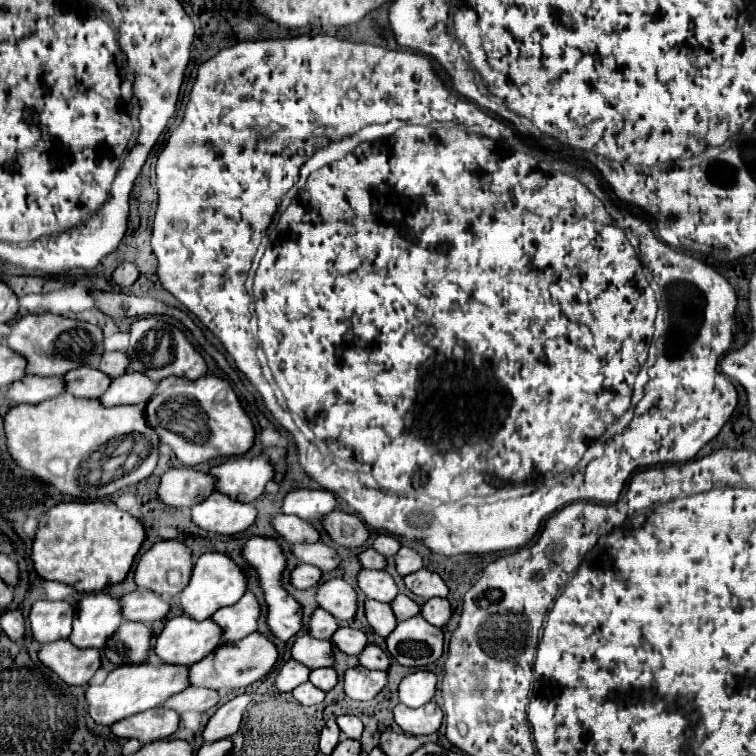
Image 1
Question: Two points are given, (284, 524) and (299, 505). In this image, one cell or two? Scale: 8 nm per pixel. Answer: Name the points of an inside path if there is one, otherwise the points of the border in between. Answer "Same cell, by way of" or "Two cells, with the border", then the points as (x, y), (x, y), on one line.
Two cells, with the border (281, 512), (285, 513), (286, 515), (297, 515), (298, 517), (300, 517), (300, 519), (305, 519), (310, 523), (318, 525)

